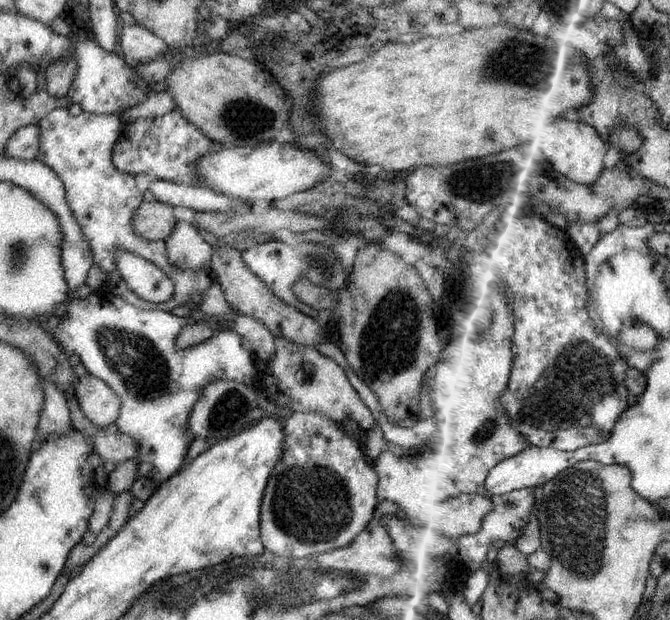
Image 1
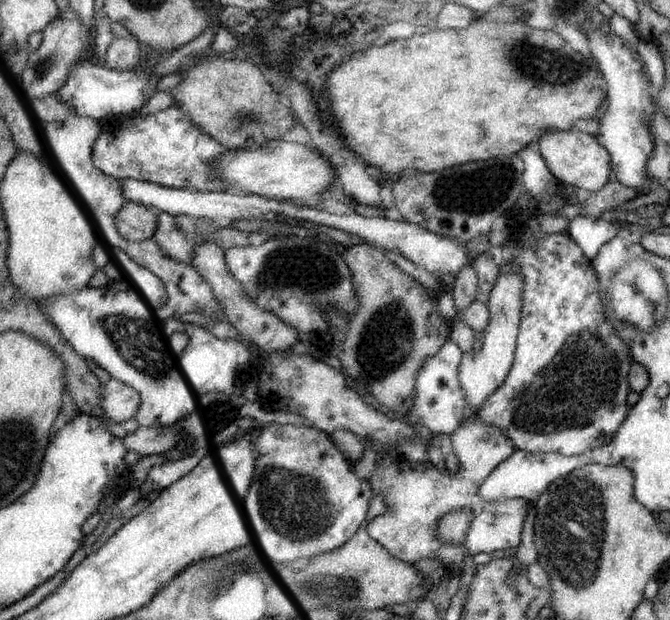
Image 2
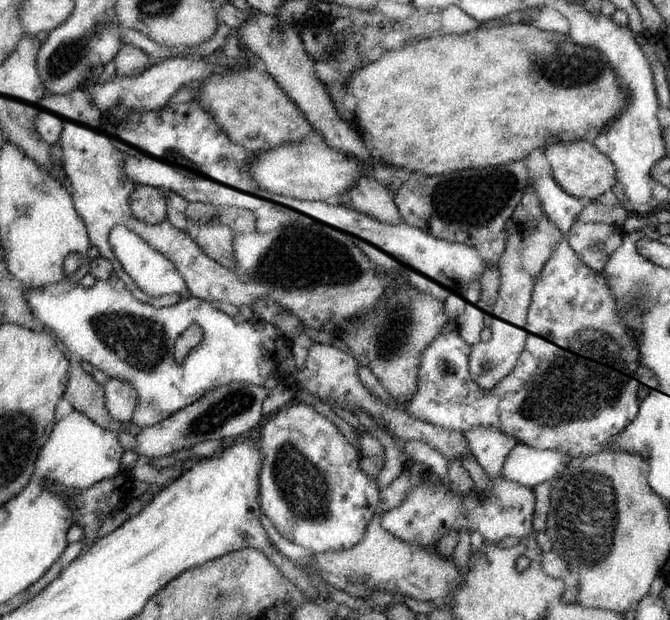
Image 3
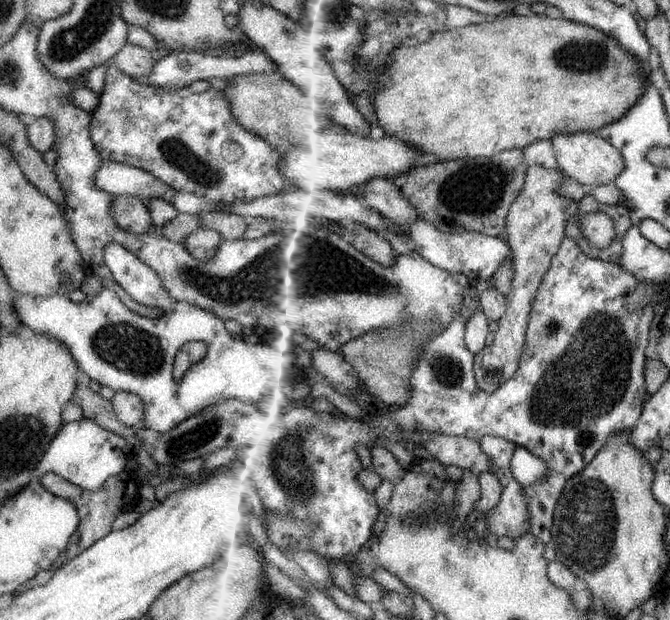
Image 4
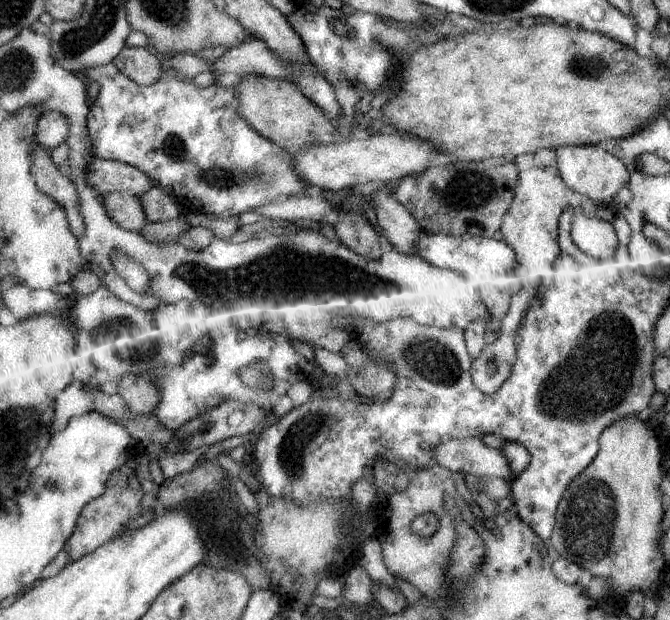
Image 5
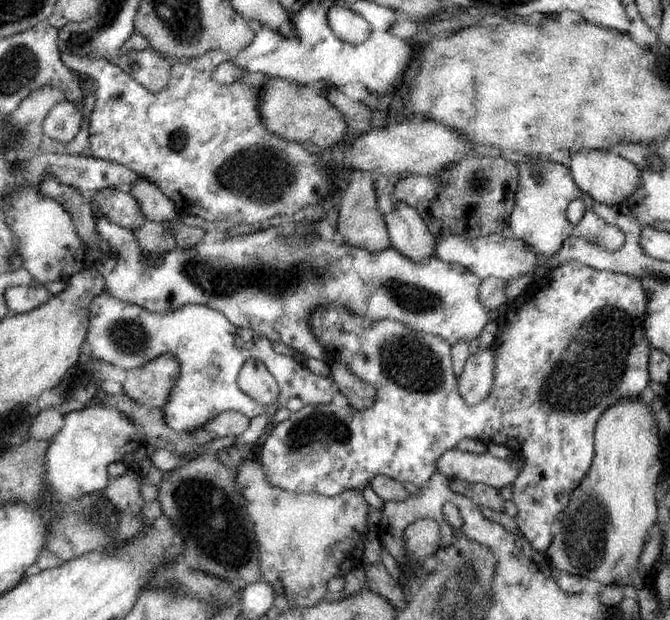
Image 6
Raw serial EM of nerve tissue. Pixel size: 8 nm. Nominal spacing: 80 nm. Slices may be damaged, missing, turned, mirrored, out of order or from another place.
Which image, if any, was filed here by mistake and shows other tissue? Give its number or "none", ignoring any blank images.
none

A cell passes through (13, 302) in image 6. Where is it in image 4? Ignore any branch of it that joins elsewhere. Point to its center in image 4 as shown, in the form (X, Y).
(116, 348)

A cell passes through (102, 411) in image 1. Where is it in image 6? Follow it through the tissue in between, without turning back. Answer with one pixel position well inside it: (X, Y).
(149, 385)

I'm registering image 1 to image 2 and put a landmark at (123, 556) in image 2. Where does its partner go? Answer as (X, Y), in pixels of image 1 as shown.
(109, 572)

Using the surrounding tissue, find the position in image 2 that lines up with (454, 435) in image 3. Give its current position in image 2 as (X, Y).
(446, 442)

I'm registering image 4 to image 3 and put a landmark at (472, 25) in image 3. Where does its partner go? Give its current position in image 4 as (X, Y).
(473, 15)

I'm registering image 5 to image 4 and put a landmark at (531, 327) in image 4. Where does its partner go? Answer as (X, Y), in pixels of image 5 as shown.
(532, 327)

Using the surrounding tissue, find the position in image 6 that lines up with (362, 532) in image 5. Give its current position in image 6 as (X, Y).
(360, 533)

